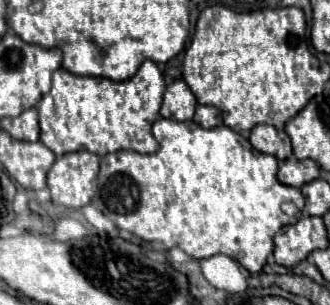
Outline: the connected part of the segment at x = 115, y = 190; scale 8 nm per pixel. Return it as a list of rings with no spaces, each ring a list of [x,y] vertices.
[[[161,118],[153,124],[153,136],[159,144],[155,154],[137,154],[119,150],[101,158],[99,170],[99,208],[121,230],[141,240],[161,242],[165,248],[181,248],[191,258],[209,258],[227,254],[251,274],[261,272],[267,256],[273,252],[273,236],[281,226],[295,224],[301,216],[305,198],[299,188],[285,186],[277,180],[277,158],[251,146],[247,138],[229,126],[211,130],[199,124]]]

